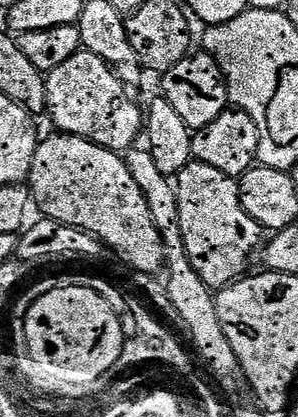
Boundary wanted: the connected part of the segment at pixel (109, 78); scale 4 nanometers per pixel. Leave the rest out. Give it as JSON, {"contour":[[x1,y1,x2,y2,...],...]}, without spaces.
{"contour":[[94,53,71,55,45,79,47,117,70,137,82,137,113,153,124,154,138,144,143,133,143,109,129,98,130,90,106,61]]}

